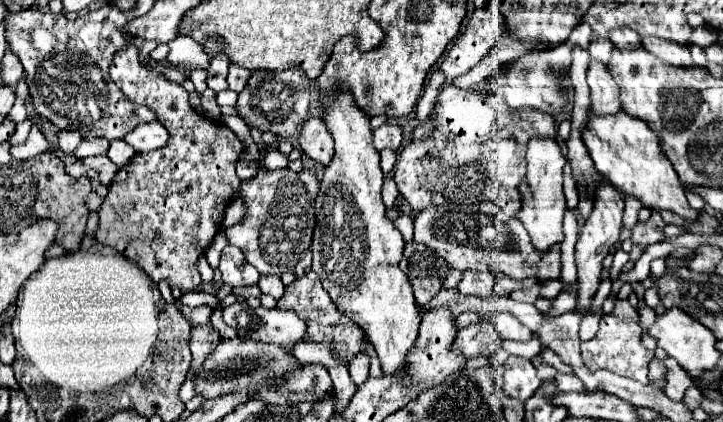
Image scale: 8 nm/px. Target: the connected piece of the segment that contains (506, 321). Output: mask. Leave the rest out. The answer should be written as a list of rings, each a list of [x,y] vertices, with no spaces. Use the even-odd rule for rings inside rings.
[[[494,313],[490,317],[490,321],[494,323],[494,327],[502,335],[502,339],[522,341],[522,343],[532,339],[532,331],[528,327],[524,327],[518,319],[514,319],[514,315],[510,315],[510,313]]]

